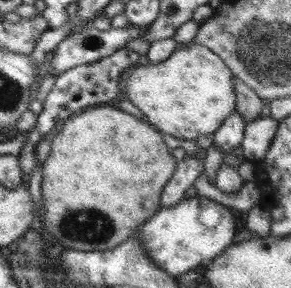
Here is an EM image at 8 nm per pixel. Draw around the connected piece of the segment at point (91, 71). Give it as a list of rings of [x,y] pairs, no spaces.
[[[123,48],[109,55],[109,57],[89,64],[79,64],[58,74],[55,77],[54,86],[43,103],[43,111],[37,115],[35,127],[29,131],[26,142],[23,142],[24,146],[18,155],[22,175],[31,176],[33,173],[35,165],[38,164],[35,148],[43,137],[46,135],[49,136],[49,131],[53,129],[57,121],[68,120],[72,116],[82,113],[84,110],[89,110],[96,105],[101,105],[101,103],[104,105],[105,103],[115,101],[115,99],[122,99],[124,94],[121,82],[118,80],[119,75],[123,73],[123,71],[131,69],[131,67],[137,67],[142,61],[144,61],[144,58],[139,56],[137,52]]]

